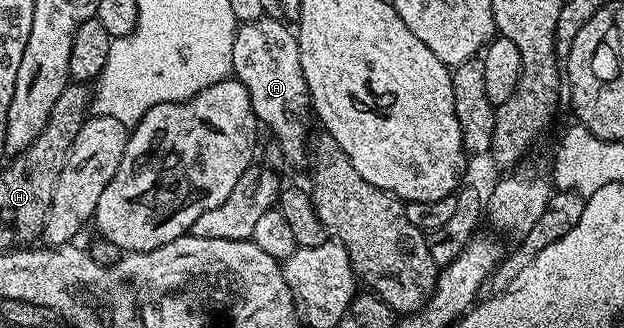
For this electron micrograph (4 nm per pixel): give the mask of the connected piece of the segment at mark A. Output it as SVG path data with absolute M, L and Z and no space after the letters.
M263 17L253 19L239 26L232 45L233 78L239 79L248 89L252 101L254 118L259 124L270 126L278 138L278 147L286 154L290 163L307 162L306 114L312 111L310 90L304 81L304 69L300 69L298 36L285 27L282 19Z

